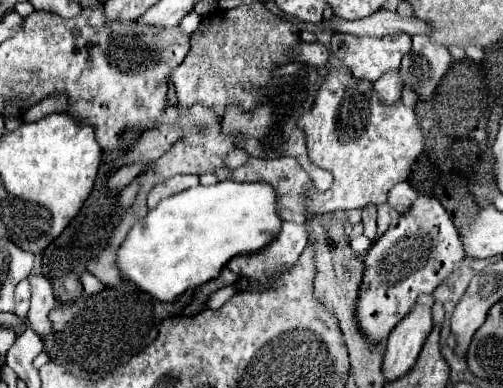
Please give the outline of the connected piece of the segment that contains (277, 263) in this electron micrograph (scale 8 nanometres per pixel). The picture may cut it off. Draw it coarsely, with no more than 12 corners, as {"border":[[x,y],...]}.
{"border":[[282,222],[278,236],[228,268],[266,282],[296,264],[308,244],[306,224]]}

